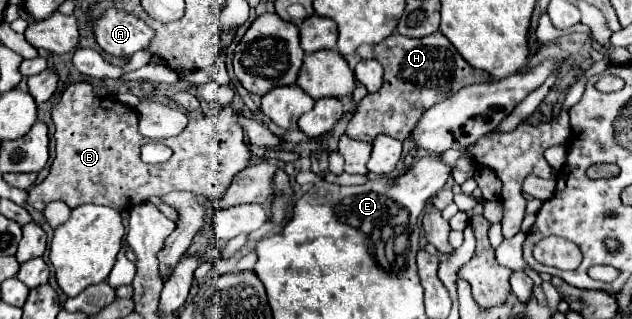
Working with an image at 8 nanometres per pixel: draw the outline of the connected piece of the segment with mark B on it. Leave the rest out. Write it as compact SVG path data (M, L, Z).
M76 82L70 84L64 92L60 102L52 110L52 120L56 126L56 158L50 166L50 174L40 184L32 186L28 190L28 204L36 210L44 210L44 206L52 200L62 200L70 208L76 208L80 204L104 204L112 206L116 210L130 210L132 206L138 206L146 202L150 196L164 196L174 190L190 190L196 192L208 200L216 200L224 194L224 190L230 186L236 172L248 166L250 160L250 146L244 142L244 130L240 130L240 124L236 122L240 114L232 108L218 110L210 108L204 118L190 120L184 132L176 138L168 138L162 144L170 146L174 150L172 158L164 164L146 164L140 160L140 148L148 142L138 132L138 116L130 106L124 106L112 98L96 98L94 88L88 82Z

